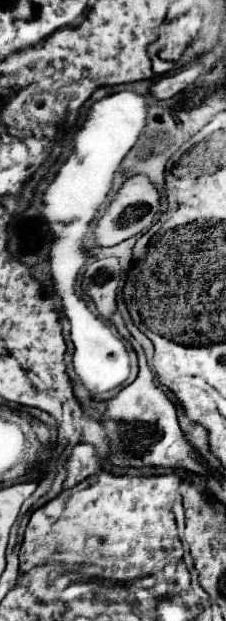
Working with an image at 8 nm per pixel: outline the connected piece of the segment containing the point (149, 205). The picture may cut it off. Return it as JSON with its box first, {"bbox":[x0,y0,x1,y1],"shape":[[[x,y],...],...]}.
{"bbox":[95,174,161,246],"shape":[[[135,174],[135,176],[127,178],[123,188],[119,190],[117,198],[111,202],[111,206],[107,208],[103,218],[97,222],[95,238],[97,238],[99,246],[115,246],[131,236],[137,236],[141,232],[149,230],[153,216],[159,212],[159,208],[161,208],[161,194],[159,194],[157,186],[145,174]]]}

